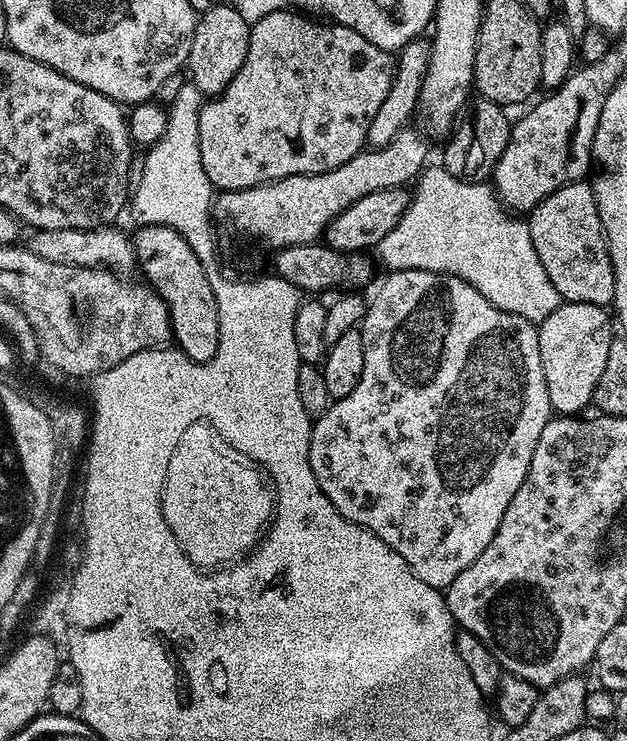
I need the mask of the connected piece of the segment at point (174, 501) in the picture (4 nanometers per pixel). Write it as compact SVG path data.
M207 422L182 430L160 495L162 514L188 555L201 570L227 566L260 543L274 519L274 489L265 473Z

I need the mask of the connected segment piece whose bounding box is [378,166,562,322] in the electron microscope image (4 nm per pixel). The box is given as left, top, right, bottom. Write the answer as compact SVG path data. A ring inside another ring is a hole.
M442 166L432 167L425 167L420 173L408 209L402 214L398 226L394 226L394 230L390 230L378 246L385 269L393 272L426 270L457 276L462 278L462 282L474 286L474 290L478 290L486 302L498 306L498 310L513 312L518 314L518 318L533 322L541 322L558 310L562 303L560 295L558 290L554 290L554 282L550 282L542 262L538 262L538 250L534 250L527 223L510 214L509 209L500 203L500 197L491 183L459 180Z

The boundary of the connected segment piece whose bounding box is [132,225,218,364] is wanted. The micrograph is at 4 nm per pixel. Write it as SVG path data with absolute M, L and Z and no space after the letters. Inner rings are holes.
M148 225L139 227L133 237L133 248L136 252L137 265L143 270L149 287L160 296L171 315L172 340L184 351L183 359L193 364L205 364L218 354L218 310L216 298L209 286L208 278L204 274L202 264L188 242L180 233L164 225Z

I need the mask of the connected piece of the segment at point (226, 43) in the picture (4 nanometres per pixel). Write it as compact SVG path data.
M221 2L218 6L199 13L194 30L194 42L190 46L186 65L187 75L191 84L196 87L197 93L201 97L211 98L226 90L234 74L242 70L242 62L246 62L246 50L249 46L250 25L246 18L242 18L242 14L238 14L238 10L231 8L228 3Z

